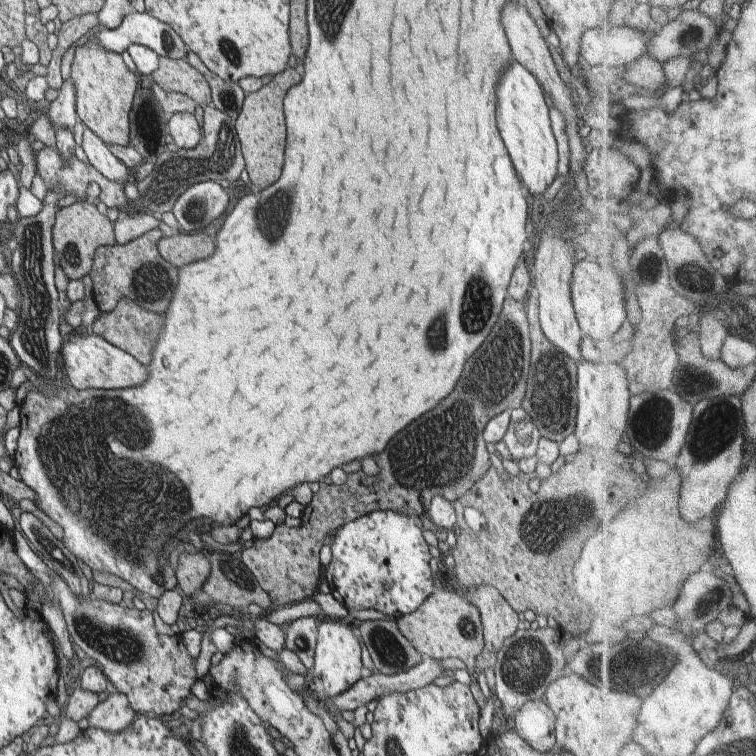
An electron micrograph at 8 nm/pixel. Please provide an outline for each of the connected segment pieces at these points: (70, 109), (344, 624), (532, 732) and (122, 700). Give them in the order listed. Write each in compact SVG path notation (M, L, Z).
M71 77L63 82L56 100L51 102L49 109L47 115L56 131L60 128L73 129L77 113L75 110L75 85Z
M349 619L341 622L322 622L318 626L314 665L311 669L312 686L314 686L312 695L322 704L327 698L344 693L365 676L360 644L353 632L356 629L356 624Z
M542 698L526 702L510 722L533 750L546 753L556 748L555 715Z
M112 690L88 716L88 725L112 733L128 729L138 714L131 708L130 700L120 692Z

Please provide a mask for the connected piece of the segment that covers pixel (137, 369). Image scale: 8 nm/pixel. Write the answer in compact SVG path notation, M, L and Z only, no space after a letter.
M86 332L80 335L74 333L69 340L64 341L60 355L62 359L62 376L78 391L84 391L85 389L126 389L139 386L147 377L146 366L140 364L140 362L128 354L128 352L114 347L104 340L104 338L96 334L89 336Z

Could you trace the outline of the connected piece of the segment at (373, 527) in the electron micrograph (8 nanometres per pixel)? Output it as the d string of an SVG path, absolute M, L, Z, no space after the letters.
M373 511L333 532L332 562L324 568L332 596L346 609L375 609L389 614L396 620L415 612L418 606L434 592L434 582L429 566L429 545L423 538L420 518L402 515L393 511Z

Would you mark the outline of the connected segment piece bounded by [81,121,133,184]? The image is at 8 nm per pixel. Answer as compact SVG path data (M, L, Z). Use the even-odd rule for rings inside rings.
M81 121L83 126L82 146L88 163L94 166L107 180L126 184L132 181L133 171L128 168L109 150L106 145L93 131Z

